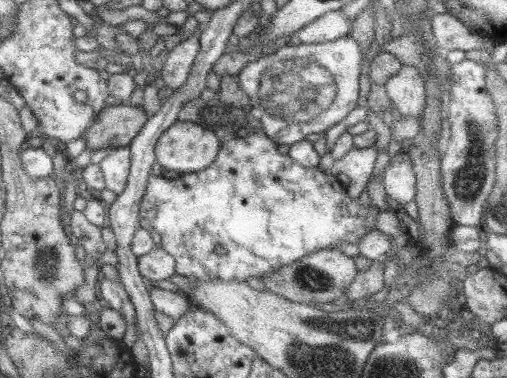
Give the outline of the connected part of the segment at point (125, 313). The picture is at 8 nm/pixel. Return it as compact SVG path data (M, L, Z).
M100 277L97 286L101 292L100 299L103 304L118 311L126 320L124 342L129 348L132 347L134 341L138 338L138 335L136 336L136 330L134 330L134 322L136 321L138 325L138 319L137 310L129 297L126 286L123 285L121 279L120 281L112 281L112 279L105 279L103 277Z

